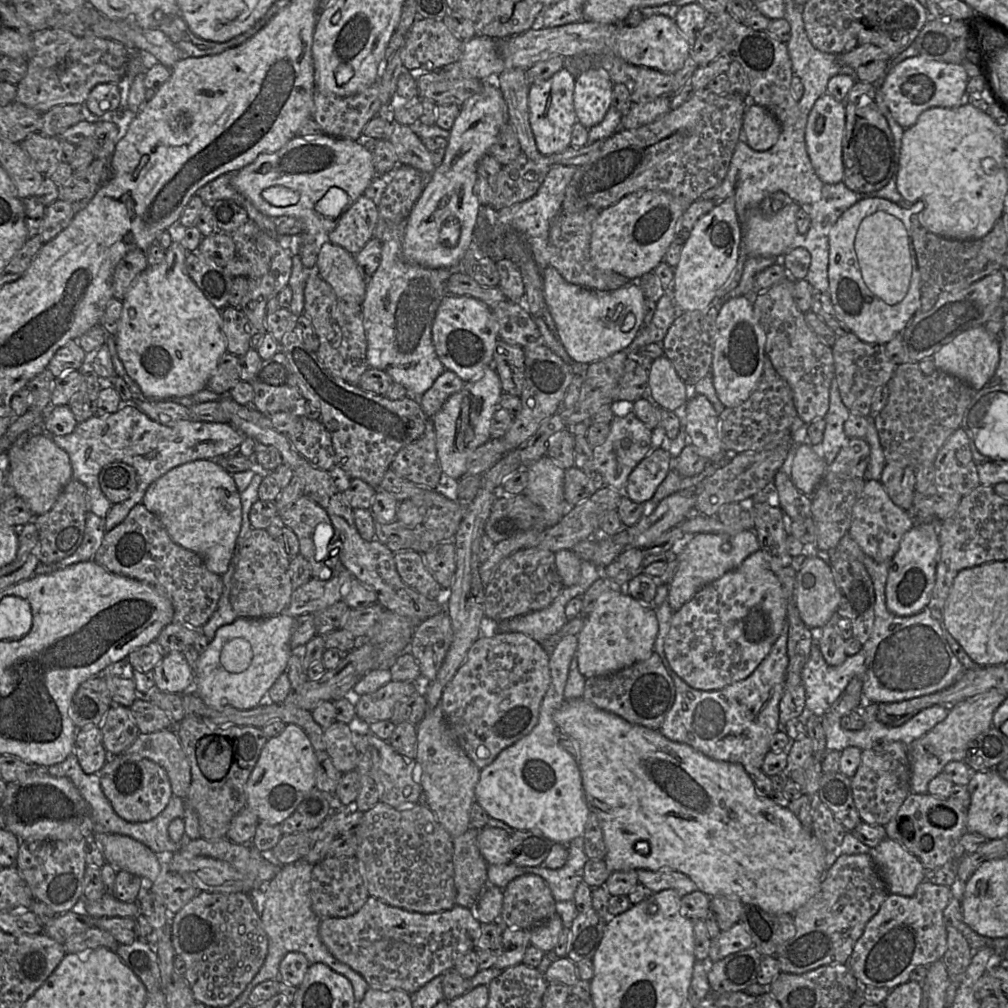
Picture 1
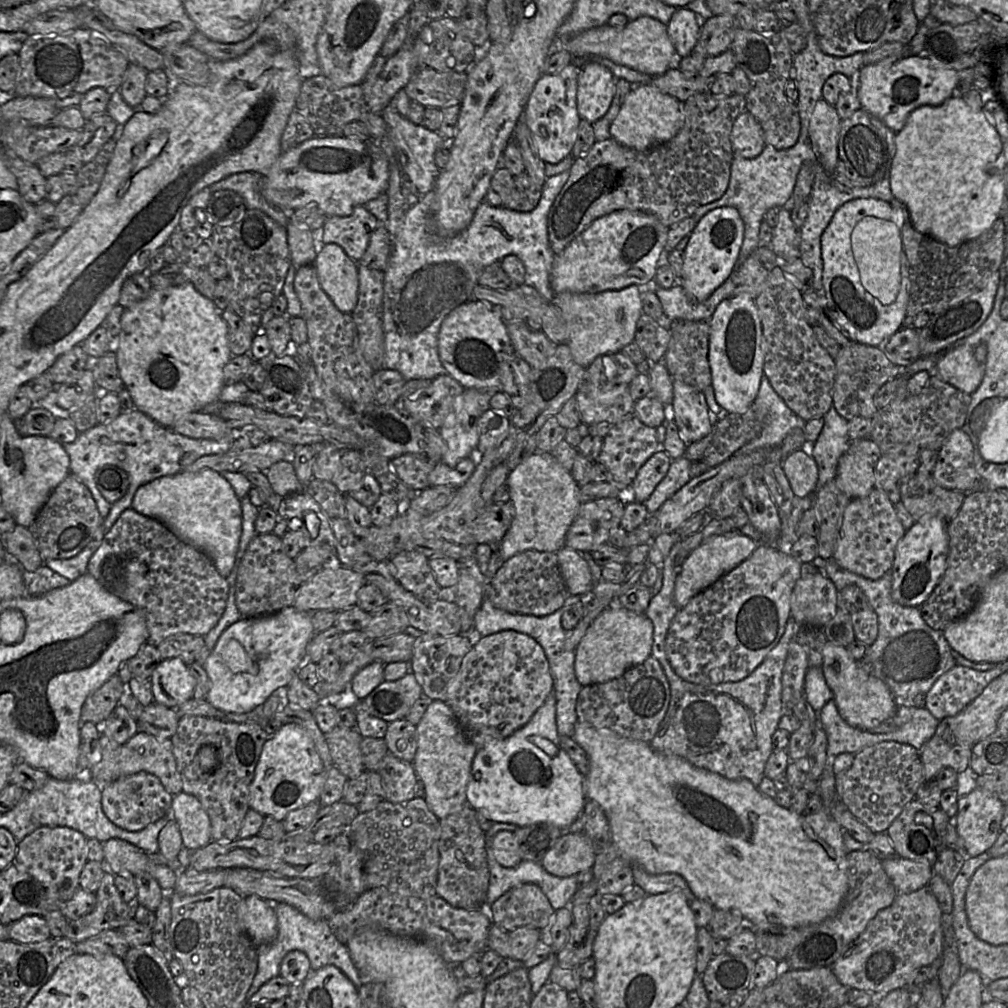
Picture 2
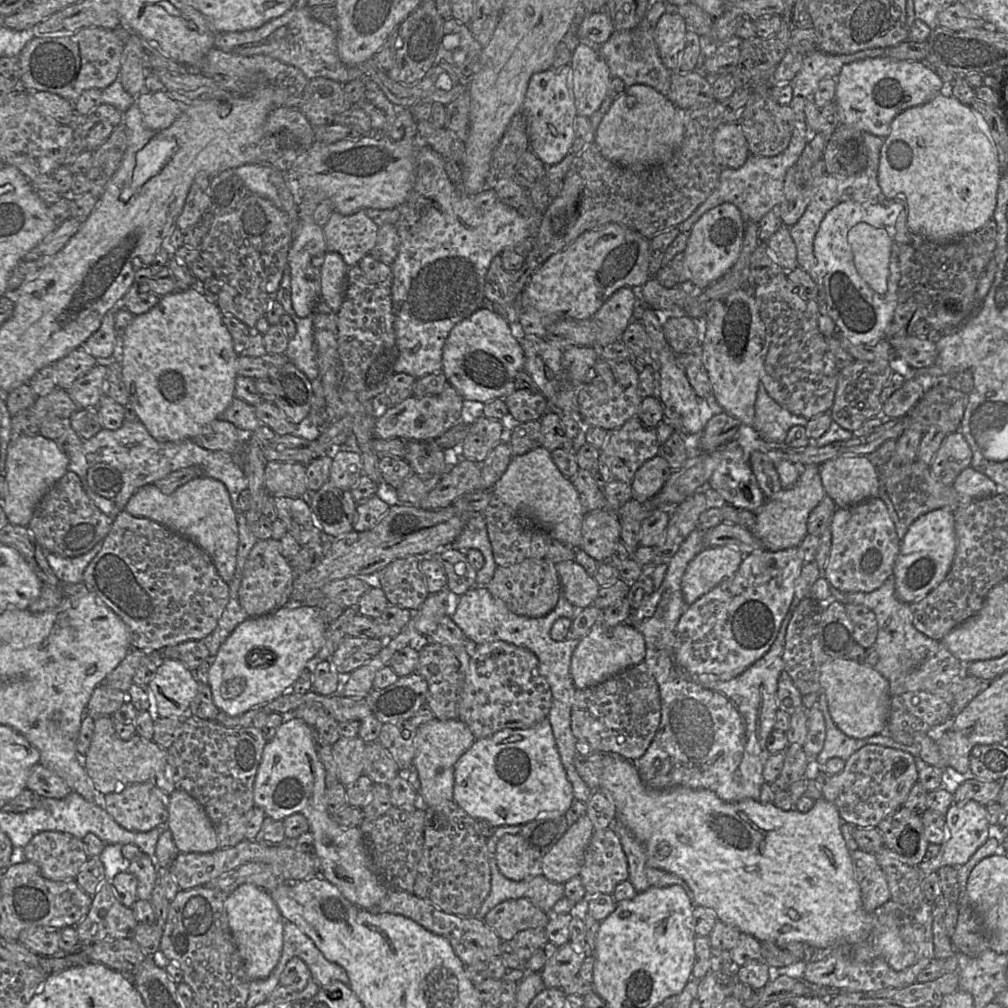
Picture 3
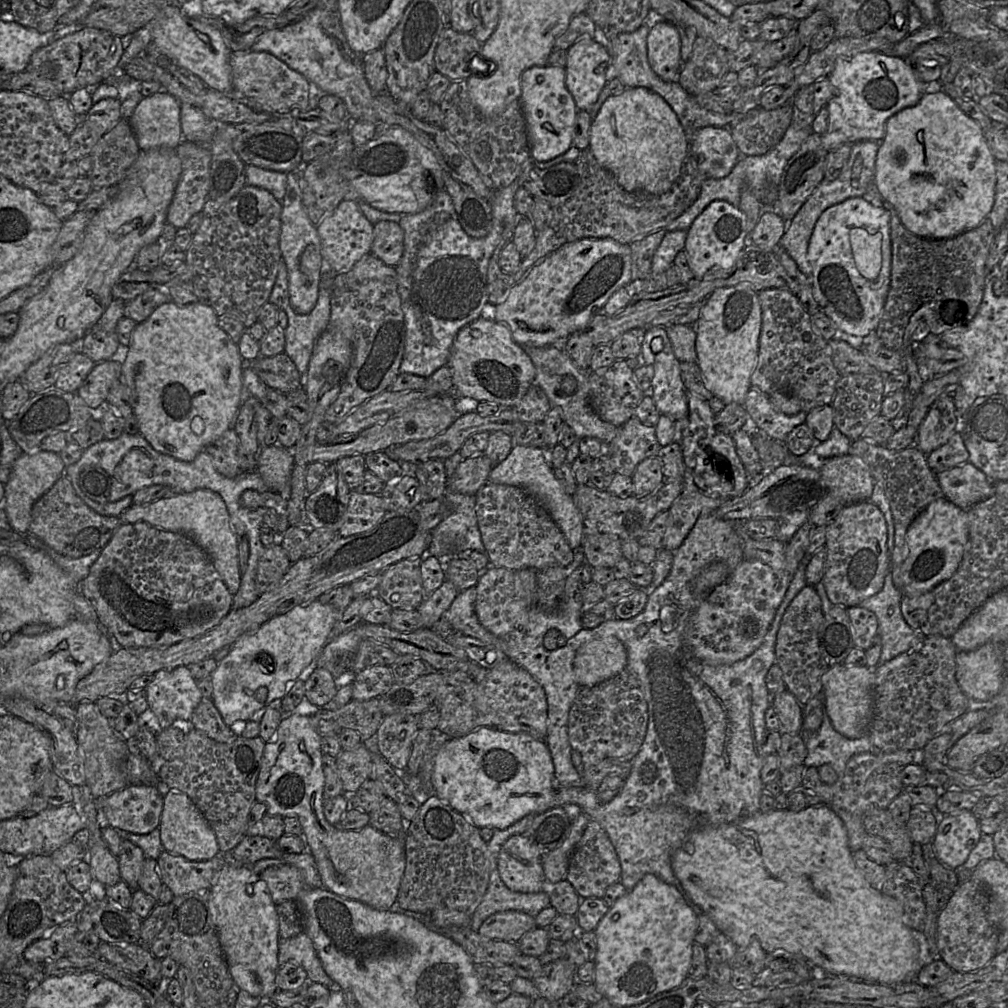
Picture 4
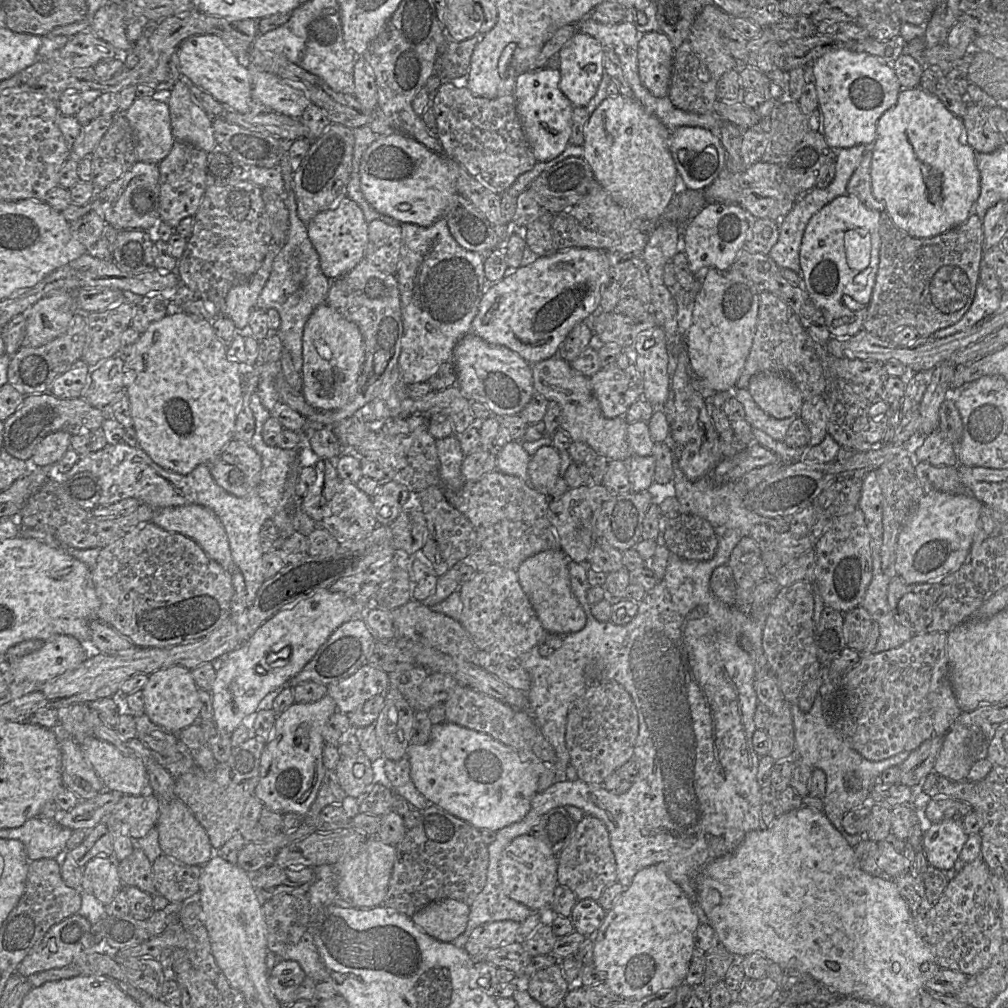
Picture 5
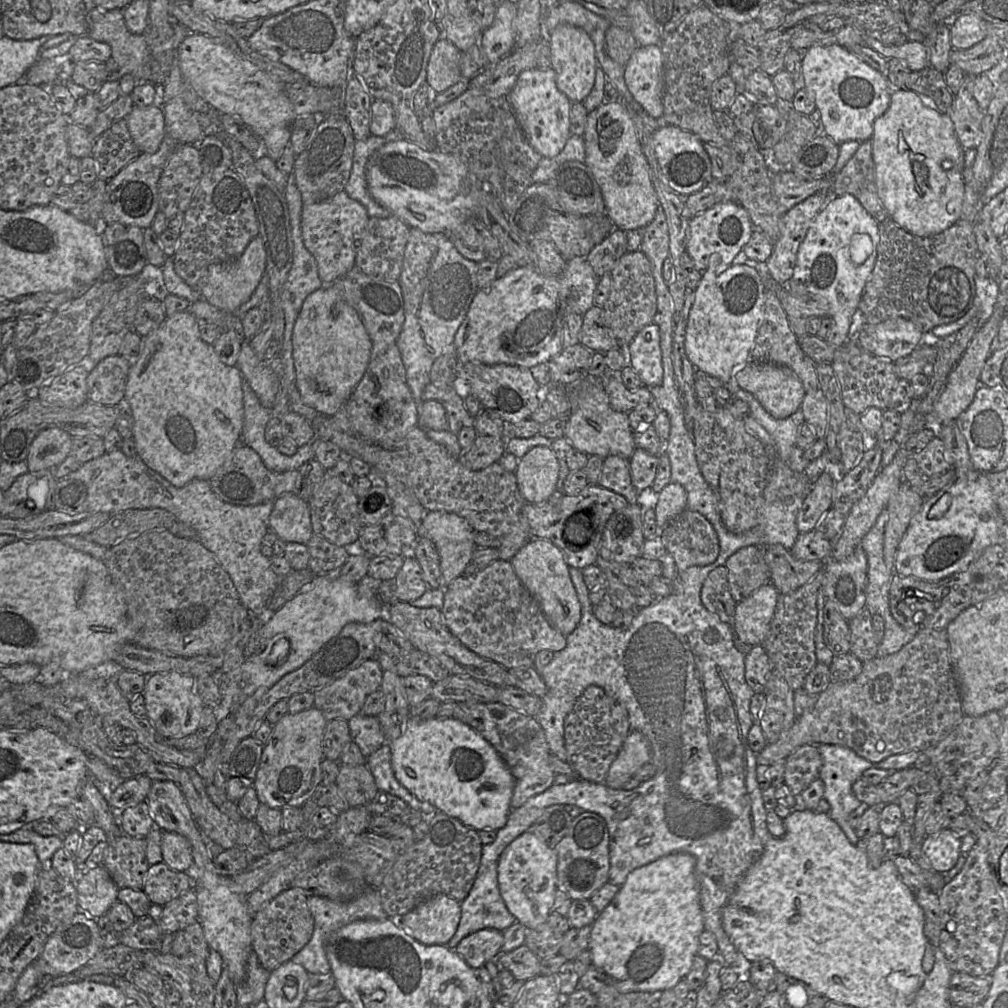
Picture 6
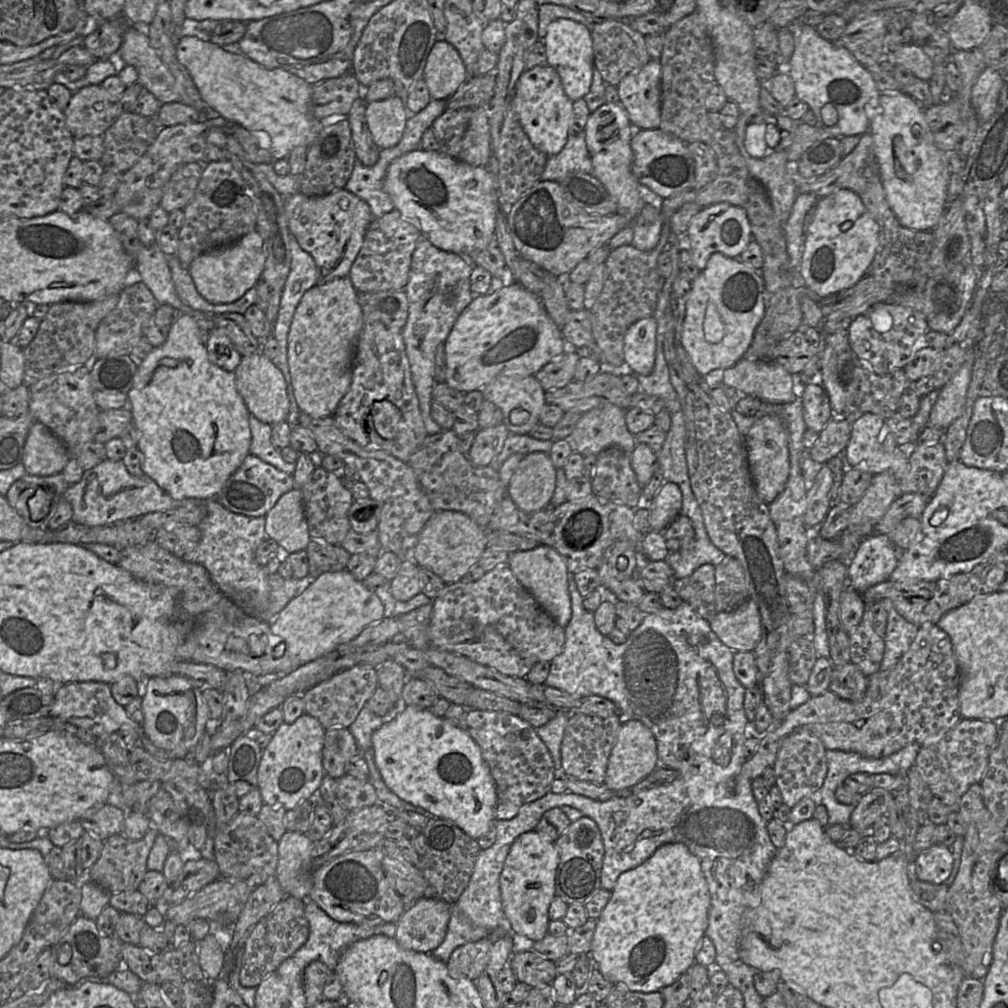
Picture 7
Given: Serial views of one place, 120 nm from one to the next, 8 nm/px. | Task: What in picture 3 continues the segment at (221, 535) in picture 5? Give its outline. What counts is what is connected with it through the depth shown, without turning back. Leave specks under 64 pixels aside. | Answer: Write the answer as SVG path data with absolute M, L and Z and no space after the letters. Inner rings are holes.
M199 476L171 494L162 493L154 483L147 484L132 495L124 510L132 516L151 519L189 538L211 557L218 574L227 584L233 579L239 545L237 513L221 481Z

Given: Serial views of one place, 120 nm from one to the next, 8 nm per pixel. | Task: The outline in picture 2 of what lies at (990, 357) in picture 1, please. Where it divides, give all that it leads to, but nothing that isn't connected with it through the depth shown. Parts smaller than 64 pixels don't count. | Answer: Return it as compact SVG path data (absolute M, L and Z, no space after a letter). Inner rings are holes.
M966 344L950 347L941 354L934 373L954 387L972 394L985 373L985 365L975 359L974 348Z

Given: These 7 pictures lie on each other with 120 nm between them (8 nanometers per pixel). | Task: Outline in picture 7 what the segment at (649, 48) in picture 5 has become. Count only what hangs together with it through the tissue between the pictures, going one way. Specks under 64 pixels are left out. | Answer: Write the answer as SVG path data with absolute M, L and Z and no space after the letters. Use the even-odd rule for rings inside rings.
M651 59L638 70L627 74L618 84L619 103L630 123L641 129L659 127L661 113L661 64Z

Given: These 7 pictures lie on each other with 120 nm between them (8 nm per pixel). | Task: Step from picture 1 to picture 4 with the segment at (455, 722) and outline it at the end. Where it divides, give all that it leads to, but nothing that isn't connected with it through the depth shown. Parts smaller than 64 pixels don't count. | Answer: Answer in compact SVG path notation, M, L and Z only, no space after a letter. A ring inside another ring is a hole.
M511 660L486 669L483 678L476 682L476 706L485 716L484 727L498 729L510 733L525 732L534 738L545 740L547 735L547 701L542 686L521 666Z

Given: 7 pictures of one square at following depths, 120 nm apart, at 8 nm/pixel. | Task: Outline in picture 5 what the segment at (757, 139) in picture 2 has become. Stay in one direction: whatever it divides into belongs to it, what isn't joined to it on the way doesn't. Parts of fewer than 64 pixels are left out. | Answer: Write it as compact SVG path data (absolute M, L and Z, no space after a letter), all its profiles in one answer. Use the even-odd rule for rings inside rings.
M683 126L671 131L669 150L678 176L689 190L704 191L726 168L726 151L719 136L705 128Z

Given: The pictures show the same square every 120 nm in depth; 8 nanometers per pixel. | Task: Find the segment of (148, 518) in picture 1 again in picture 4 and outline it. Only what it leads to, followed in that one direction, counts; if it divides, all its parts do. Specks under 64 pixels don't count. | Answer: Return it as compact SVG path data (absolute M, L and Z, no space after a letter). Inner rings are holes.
M147 522L122 523L119 526L102 549L99 558L91 566L88 576L80 582L80 592L97 612L100 623L116 647L122 648L167 647L185 639L203 635L221 622L232 609L233 603L233 595L222 580L209 555L192 538L181 532L162 530Z

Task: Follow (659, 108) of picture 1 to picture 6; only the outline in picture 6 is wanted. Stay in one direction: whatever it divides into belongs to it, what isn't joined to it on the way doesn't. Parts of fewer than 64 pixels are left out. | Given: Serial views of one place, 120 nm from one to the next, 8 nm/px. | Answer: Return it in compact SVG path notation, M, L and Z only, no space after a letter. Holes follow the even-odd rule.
M620 102L602 103L588 113L583 134L585 162L600 187L605 213L616 229L643 229L659 206L648 161L637 138L635 125Z

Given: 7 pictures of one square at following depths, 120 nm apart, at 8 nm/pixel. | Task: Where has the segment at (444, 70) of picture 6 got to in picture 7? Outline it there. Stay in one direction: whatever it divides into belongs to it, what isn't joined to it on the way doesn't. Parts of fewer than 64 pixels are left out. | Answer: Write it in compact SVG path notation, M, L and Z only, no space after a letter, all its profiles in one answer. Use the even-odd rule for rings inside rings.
M438 40L427 58L423 78L432 99L447 100L467 81L468 72L457 49Z

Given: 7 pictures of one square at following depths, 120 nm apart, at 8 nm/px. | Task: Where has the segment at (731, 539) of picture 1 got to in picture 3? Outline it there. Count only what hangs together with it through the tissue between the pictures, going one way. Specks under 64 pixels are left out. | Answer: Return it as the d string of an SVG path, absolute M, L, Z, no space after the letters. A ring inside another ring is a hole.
M707 547L688 564L681 588L687 605L693 604L722 581L730 578L740 566L744 555L736 548Z

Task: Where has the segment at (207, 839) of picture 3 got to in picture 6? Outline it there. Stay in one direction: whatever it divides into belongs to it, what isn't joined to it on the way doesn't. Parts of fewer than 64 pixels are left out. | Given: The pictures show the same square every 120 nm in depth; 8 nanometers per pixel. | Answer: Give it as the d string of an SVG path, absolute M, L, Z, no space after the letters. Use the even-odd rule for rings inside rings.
M163 831L161 849L163 862L175 871L186 872L193 864L191 844L181 834Z

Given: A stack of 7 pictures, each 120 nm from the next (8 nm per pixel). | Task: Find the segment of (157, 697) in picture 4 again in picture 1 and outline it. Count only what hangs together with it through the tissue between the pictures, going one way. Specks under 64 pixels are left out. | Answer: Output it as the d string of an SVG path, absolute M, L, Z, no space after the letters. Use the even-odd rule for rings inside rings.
M181 652L164 655L153 672L155 686L163 692L183 694L195 683L194 672Z

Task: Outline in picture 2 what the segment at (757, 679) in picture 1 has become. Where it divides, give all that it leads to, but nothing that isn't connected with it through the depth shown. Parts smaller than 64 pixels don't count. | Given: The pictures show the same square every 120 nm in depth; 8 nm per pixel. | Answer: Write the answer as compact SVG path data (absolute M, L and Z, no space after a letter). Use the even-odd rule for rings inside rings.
M678 540L660 565L663 573L663 583L660 591L651 598L644 614L653 624L653 643L651 655L655 657L667 677L670 686L670 702L659 729L649 742L653 750L676 755L686 759L696 767L720 774L730 780L748 779L758 787L765 777L766 762L773 753L772 736L778 729L778 722L784 714L782 709L782 671L788 654L790 641L799 626L790 615L785 631L777 645L768 652L756 669L744 679L737 682L725 682L717 685L702 686L682 679L672 669L665 652L665 639L669 626L679 610L674 602L675 580L679 567L676 566L676 555L680 551L683 540Z

